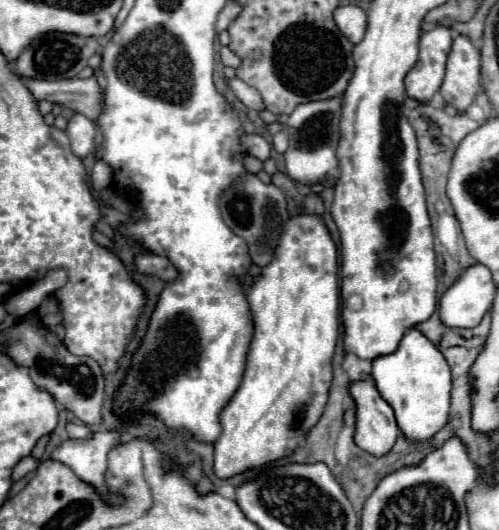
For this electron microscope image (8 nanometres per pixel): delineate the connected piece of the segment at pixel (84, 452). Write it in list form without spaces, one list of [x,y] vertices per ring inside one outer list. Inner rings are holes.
[[[94,431],[90,439],[66,439],[64,443],[60,443],[52,453],[50,453],[50,459],[54,461],[60,461],[64,465],[68,465],[74,475],[78,479],[82,479],[84,483],[88,483],[90,487],[94,487],[94,491],[102,497],[102,501],[106,501],[108,505],[122,505],[126,501],[126,497],[122,493],[114,493],[110,491],[108,487],[108,477],[106,477],[106,471],[108,471],[108,451],[114,449],[116,445],[120,443],[120,431]]]

